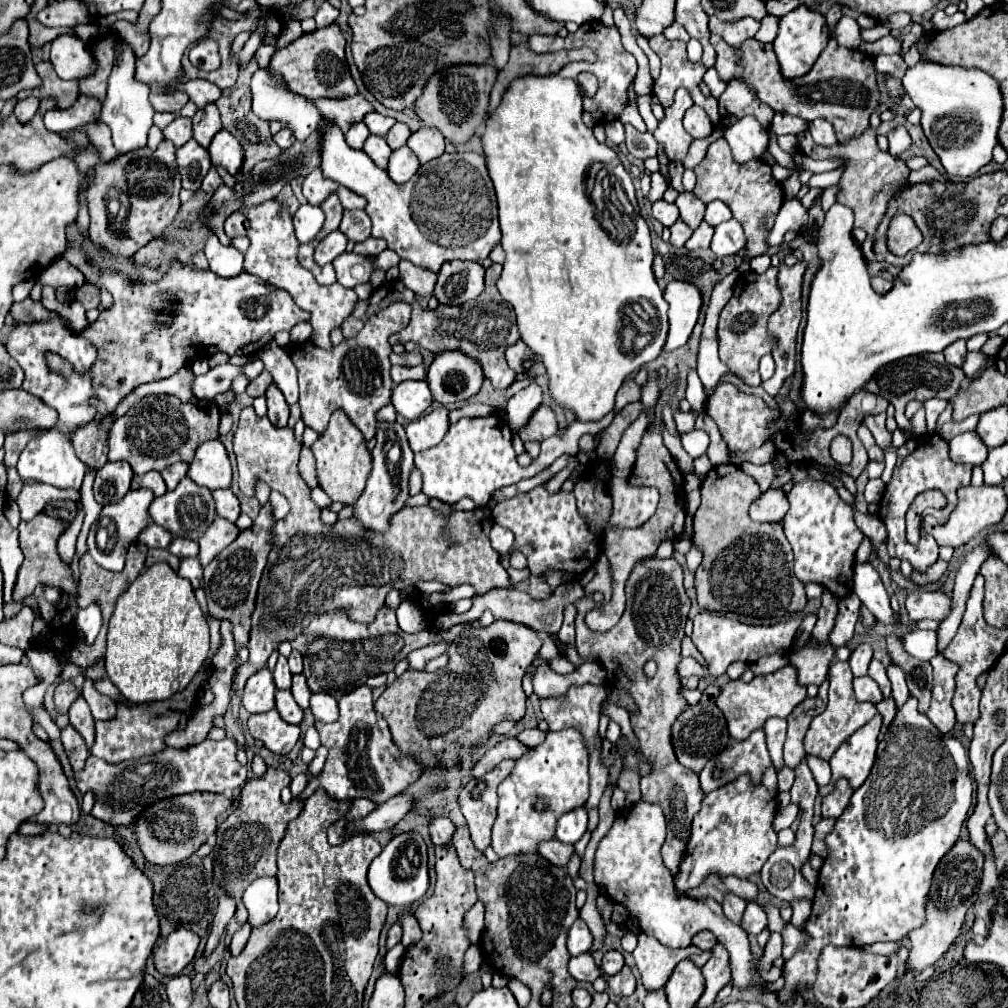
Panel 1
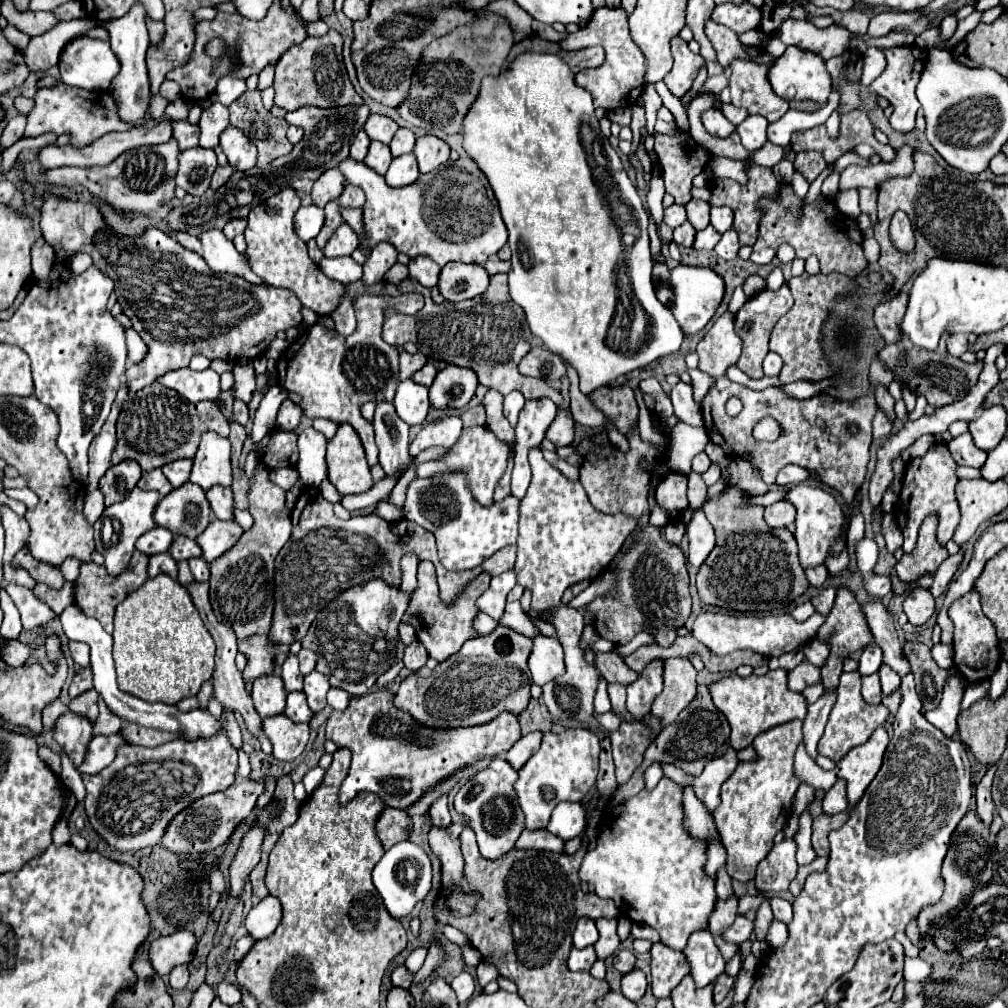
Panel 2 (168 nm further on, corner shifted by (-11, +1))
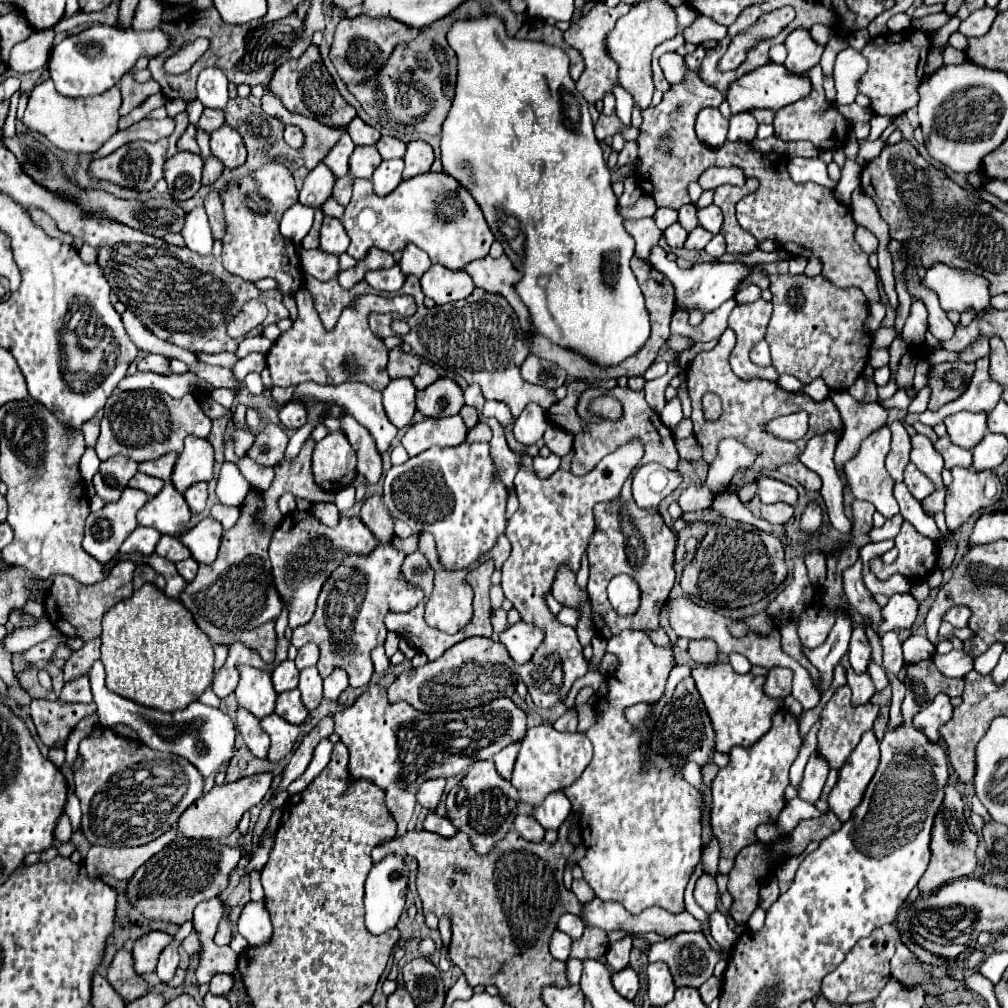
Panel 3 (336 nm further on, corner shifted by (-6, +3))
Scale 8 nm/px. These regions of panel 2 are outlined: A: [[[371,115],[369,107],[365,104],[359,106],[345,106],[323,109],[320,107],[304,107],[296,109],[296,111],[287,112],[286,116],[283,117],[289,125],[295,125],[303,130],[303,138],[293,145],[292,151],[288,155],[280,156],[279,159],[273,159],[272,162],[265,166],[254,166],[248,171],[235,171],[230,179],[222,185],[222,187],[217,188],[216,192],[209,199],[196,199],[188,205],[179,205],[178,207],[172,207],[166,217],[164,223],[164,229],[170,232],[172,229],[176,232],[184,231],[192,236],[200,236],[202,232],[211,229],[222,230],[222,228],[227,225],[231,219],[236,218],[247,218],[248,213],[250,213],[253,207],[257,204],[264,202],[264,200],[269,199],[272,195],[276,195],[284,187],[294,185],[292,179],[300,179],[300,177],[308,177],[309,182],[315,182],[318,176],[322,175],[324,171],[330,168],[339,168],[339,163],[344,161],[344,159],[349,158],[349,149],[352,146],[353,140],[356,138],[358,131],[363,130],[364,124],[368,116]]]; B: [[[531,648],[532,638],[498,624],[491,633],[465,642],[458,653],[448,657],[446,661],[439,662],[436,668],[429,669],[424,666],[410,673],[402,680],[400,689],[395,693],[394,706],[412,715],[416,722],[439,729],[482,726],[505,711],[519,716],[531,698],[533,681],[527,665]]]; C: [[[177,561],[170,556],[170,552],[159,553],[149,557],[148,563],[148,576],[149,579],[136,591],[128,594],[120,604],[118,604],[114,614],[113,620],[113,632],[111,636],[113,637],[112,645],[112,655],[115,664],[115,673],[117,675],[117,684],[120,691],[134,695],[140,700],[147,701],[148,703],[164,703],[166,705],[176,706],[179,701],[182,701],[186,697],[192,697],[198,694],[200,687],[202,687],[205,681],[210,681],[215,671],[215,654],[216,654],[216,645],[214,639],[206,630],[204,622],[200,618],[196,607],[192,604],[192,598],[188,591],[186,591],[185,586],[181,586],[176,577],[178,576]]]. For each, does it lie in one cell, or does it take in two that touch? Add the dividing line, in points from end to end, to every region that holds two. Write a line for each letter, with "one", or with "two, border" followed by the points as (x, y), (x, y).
A: one
B: one
C: two, border (149, 578), (158, 573), (164, 573), (175, 580)

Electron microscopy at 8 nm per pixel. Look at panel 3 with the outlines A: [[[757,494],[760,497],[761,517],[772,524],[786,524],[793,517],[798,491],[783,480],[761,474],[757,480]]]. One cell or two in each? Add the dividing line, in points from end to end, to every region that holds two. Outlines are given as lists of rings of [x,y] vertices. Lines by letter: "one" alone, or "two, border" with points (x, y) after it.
A: two, border (763, 504), (781, 501), (793, 506)

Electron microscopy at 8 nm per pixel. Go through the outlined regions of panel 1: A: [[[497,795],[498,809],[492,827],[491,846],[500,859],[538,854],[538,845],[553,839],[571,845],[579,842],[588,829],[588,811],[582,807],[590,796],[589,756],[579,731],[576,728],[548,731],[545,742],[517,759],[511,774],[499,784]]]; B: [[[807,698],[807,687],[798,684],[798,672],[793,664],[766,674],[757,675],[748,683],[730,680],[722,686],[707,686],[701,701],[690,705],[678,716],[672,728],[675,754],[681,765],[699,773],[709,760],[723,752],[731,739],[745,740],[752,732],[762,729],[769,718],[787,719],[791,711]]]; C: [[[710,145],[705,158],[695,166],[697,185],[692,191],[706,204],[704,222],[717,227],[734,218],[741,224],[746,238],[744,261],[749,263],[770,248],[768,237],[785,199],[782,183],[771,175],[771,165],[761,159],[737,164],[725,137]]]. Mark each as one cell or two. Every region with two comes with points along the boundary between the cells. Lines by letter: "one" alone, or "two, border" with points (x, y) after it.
A: two, border (581, 808), (576, 807), (567, 811), (556, 821), (554, 831), (556, 838)
B: two, border (720, 688), (715, 703), (725, 718), (726, 728), (731, 738)
C: two, border (706, 204), (713, 199), (720, 199), (729, 208), (733, 217)

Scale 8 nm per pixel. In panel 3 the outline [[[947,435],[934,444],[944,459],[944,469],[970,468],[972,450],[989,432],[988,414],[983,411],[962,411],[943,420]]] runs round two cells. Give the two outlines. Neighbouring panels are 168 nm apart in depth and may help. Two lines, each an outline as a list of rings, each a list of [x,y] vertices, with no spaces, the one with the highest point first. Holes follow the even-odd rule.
[[[983,411],[954,413],[944,419],[943,423],[945,423],[951,442],[963,449],[973,450],[989,432],[988,414]]]
[[[949,434],[944,435],[934,444],[935,449],[944,459],[944,469],[952,470],[953,468],[970,468],[973,461],[972,450],[958,447],[951,442]]]

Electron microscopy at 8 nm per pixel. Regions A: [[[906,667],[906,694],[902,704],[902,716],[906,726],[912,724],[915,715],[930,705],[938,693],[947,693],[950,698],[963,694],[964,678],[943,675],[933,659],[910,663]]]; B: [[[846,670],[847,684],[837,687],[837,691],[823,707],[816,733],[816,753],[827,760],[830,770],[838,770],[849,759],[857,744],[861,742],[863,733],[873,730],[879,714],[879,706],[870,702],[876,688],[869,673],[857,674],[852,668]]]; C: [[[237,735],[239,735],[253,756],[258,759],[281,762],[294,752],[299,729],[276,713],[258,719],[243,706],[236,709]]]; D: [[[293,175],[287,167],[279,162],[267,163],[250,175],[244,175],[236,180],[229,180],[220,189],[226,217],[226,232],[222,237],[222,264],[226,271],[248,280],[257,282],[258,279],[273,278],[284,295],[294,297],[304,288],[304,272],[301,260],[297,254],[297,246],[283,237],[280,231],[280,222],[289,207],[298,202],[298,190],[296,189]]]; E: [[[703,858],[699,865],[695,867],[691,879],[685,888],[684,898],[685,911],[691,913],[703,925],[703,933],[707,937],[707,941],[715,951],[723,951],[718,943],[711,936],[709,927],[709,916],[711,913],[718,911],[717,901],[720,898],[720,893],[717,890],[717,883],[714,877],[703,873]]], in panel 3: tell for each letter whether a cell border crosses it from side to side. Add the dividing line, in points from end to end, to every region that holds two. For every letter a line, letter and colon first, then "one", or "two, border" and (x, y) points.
A: one
B: two, border (846, 684), (851, 692), (850, 701), (854, 705), (869, 702)
C: two, border (260, 720), (260, 726), (269, 738), (267, 757)
D: one
E: two, border (703, 873), (695, 881), (693, 897), (697, 905), (708, 916)

